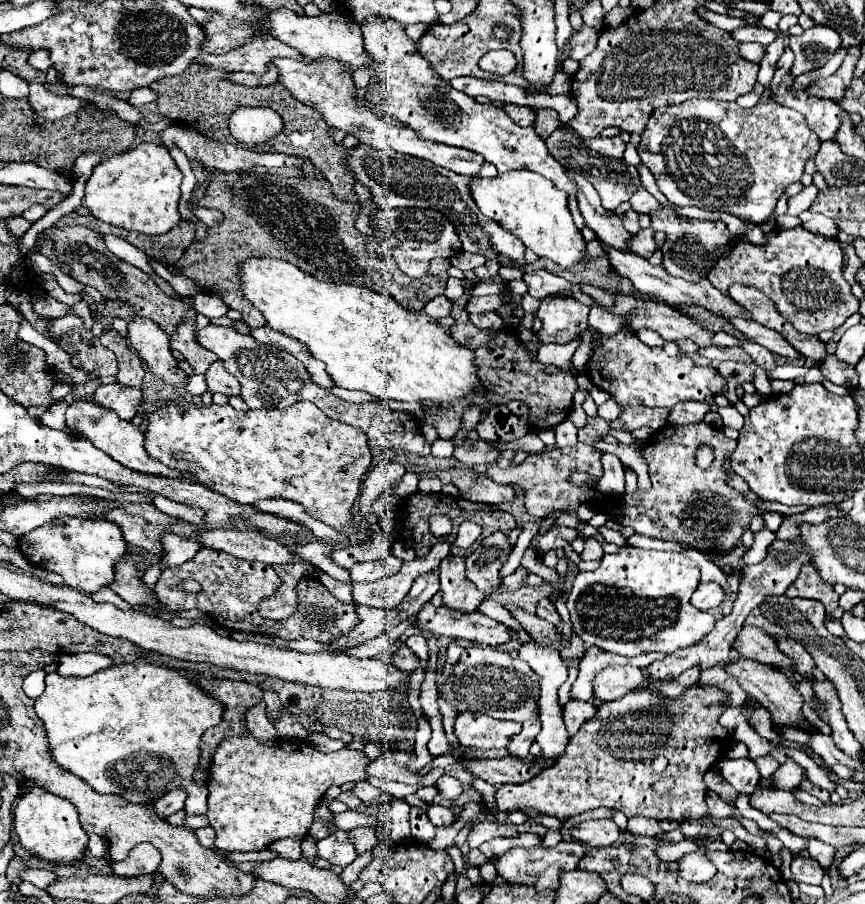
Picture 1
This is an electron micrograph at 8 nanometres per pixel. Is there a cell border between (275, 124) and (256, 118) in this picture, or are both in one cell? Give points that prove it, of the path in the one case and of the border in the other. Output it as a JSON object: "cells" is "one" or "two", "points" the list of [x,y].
{"cells":"one","points":[[266,118]]}

